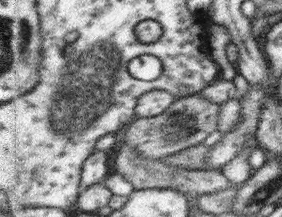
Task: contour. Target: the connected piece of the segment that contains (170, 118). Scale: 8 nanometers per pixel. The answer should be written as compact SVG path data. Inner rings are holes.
M194 94L179 100L162 115L152 118L138 118L130 125L125 143L136 151L141 151L150 159L165 159L200 145L206 137L220 130L220 112L222 104L212 103L205 95Z

